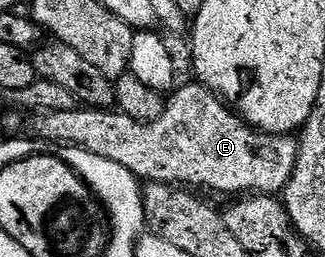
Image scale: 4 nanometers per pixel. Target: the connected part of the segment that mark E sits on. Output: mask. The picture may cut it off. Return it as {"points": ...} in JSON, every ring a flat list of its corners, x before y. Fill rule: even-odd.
{"points":[[192,83,174,88,168,94,163,115,154,121,131,119,120,111,76,107,69,111,42,112,33,121,33,129,38,138,45,141,83,147,91,155,100,155,102,159,111,159,119,167,127,167,142,182,164,181,176,183,182,187,206,185,217,193,237,193,233,195,277,195,293,177,293,168,297,162,298,138,283,133,262,133,254,129,226,105,217,94,206,85]]}

